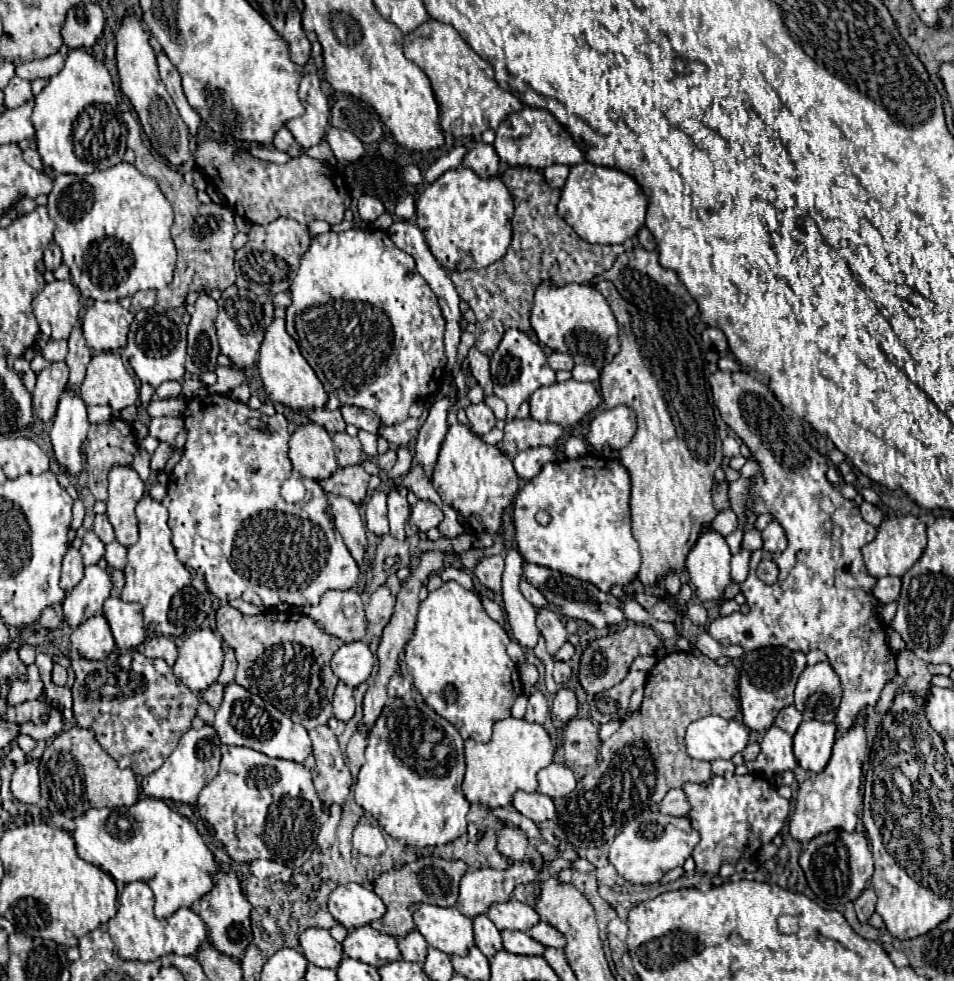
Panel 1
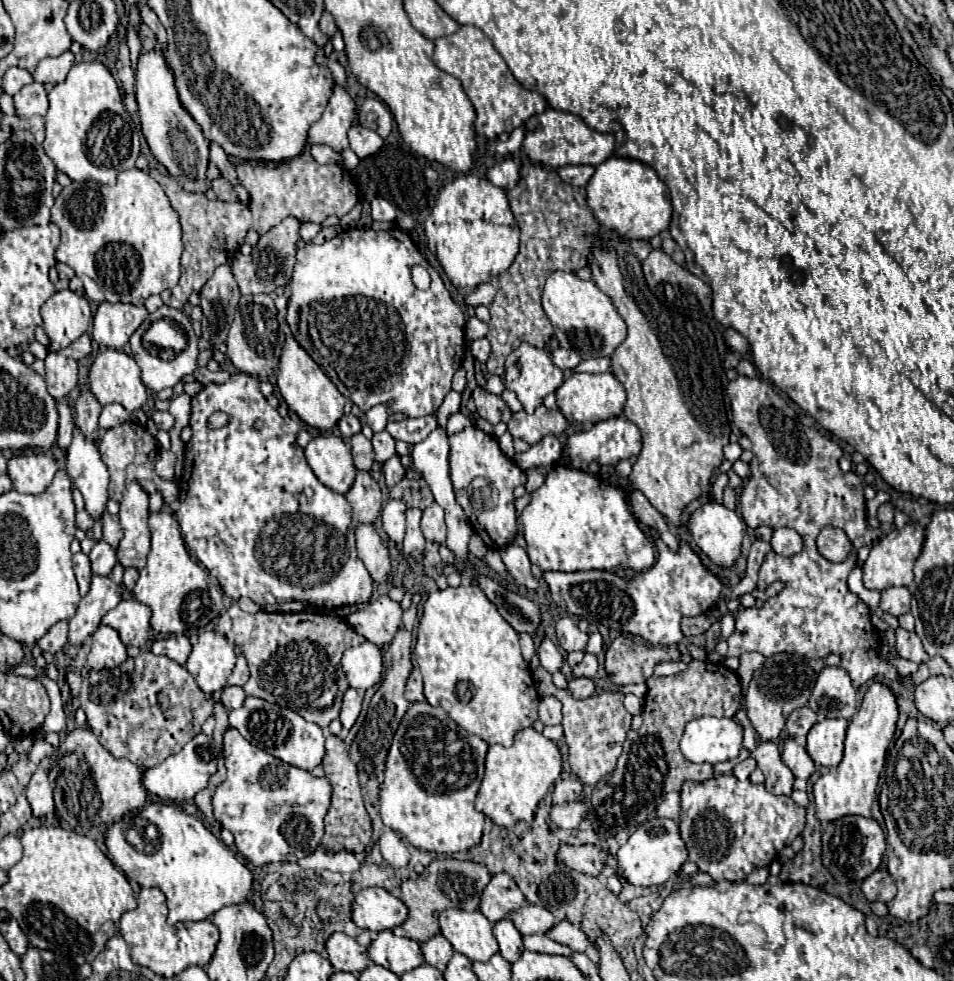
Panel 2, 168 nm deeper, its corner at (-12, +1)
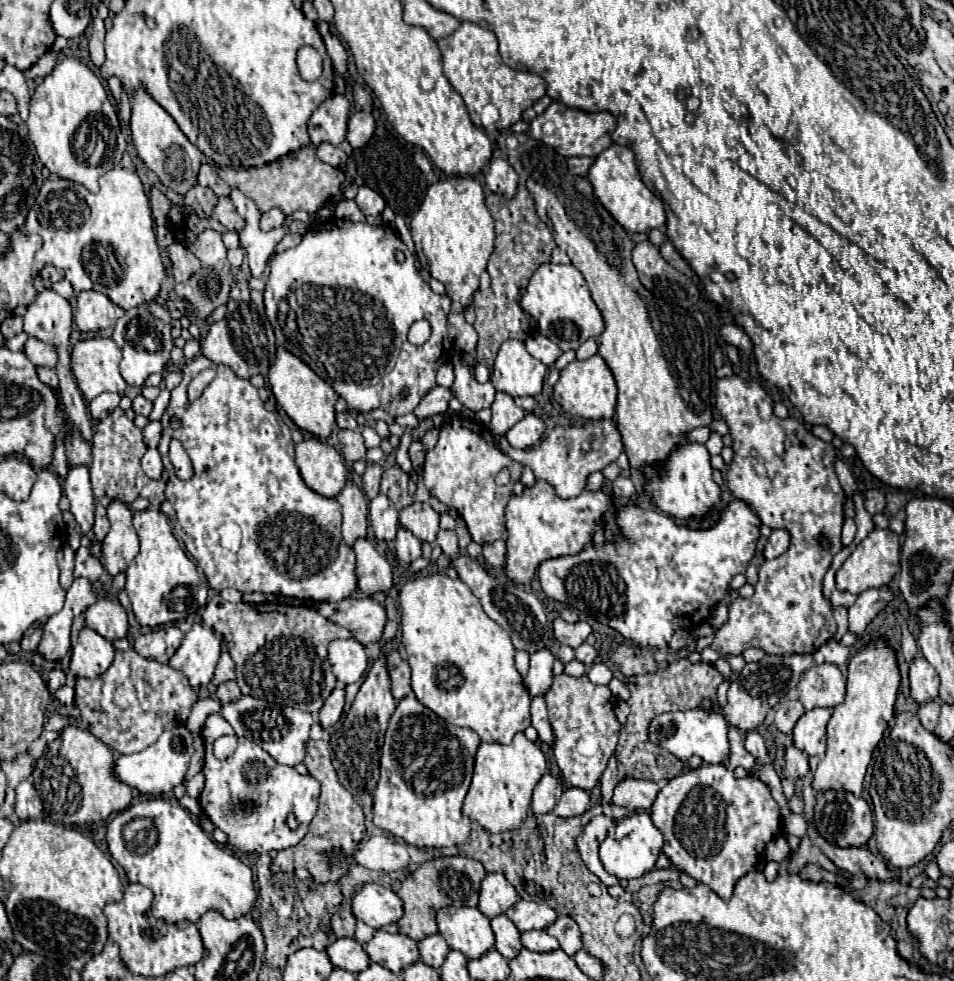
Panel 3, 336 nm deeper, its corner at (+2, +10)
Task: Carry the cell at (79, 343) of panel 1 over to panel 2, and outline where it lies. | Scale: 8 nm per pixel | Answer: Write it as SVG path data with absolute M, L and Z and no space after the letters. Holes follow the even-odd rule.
M87 383L81 385L77 401L75 401L75 425L81 427L89 439L99 439L97 419L99 419L101 409L103 407L99 405L99 401L89 391L89 385Z

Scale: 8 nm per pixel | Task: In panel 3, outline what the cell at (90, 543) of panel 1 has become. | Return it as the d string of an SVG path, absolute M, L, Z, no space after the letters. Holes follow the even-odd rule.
M81 544L81 548L75 554L75 572L73 572L73 576L75 578L87 578L91 584L95 584L99 580L101 572L103 572L101 562L89 554L87 544Z

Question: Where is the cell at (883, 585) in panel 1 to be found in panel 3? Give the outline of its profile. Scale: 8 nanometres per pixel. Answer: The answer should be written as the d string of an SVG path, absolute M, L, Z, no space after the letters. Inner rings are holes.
M887 586L871 588L859 594L855 604L849 606L849 632L861 634L869 626L869 622L877 616L877 612L885 608L885 604L889 604L891 600L893 592Z

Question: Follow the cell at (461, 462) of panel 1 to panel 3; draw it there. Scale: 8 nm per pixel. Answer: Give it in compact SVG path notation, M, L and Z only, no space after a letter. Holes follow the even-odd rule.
M451 416L439 432L437 446L425 454L423 484L431 496L453 508L465 520L473 542L487 544L505 536L503 510L511 498L513 484L521 478L521 472L523 464L511 460L499 450L489 428L475 420ZM501 468L509 468L511 472L511 482L507 486L495 484L495 476Z

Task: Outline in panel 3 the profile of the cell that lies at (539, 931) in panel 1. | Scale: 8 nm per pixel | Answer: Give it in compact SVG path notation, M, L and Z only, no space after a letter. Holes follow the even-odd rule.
M559 916L547 930L547 934L555 936L561 944L561 950L567 954L567 956L573 956L575 952L579 952L583 948L583 942L581 942L581 932L579 932L579 926L573 922L573 918L569 916Z

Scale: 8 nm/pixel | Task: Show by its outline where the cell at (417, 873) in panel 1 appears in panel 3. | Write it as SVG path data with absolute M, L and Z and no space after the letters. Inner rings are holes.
M453 856L453 858L433 858L425 864L421 864L413 874L409 874L401 888L397 890L397 896L403 900L405 914L397 922L399 932L413 938L413 940L423 940L425 936L431 936L437 932L437 922L435 914L439 908L445 906L477 906L479 902L479 890L481 890L481 880L485 878L485 868L481 862L473 858L463 858L463 856Z

